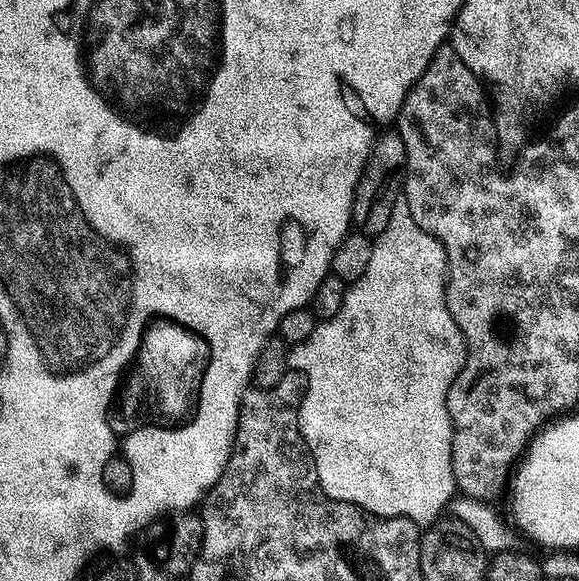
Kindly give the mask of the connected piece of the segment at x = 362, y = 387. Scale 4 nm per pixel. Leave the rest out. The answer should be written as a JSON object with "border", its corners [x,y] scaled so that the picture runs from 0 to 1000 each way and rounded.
{"border":[[[691,341],[677,355],[677,375],[670,389],[642,418],[642,444],[636,444],[636,465],[599,494],[594,520],[573,547],[544,556],[539,575],[525,589],[506,594],[497,606],[497,627],[528,654],[528,676],[515,707],[515,749],[534,790],[556,847],[566,857],[611,867],[641,881],[644,888],[696,888],[724,905],[743,905],[765,886],[770,866],[788,854],[784,811],[781,809],[781,754],[784,735],[774,713],[770,687],[777,666],[788,657],[805,627],[805,583],[788,561],[770,525],[770,432],[748,403],[718,389],[718,375],[705,361],[705,348]]]}

